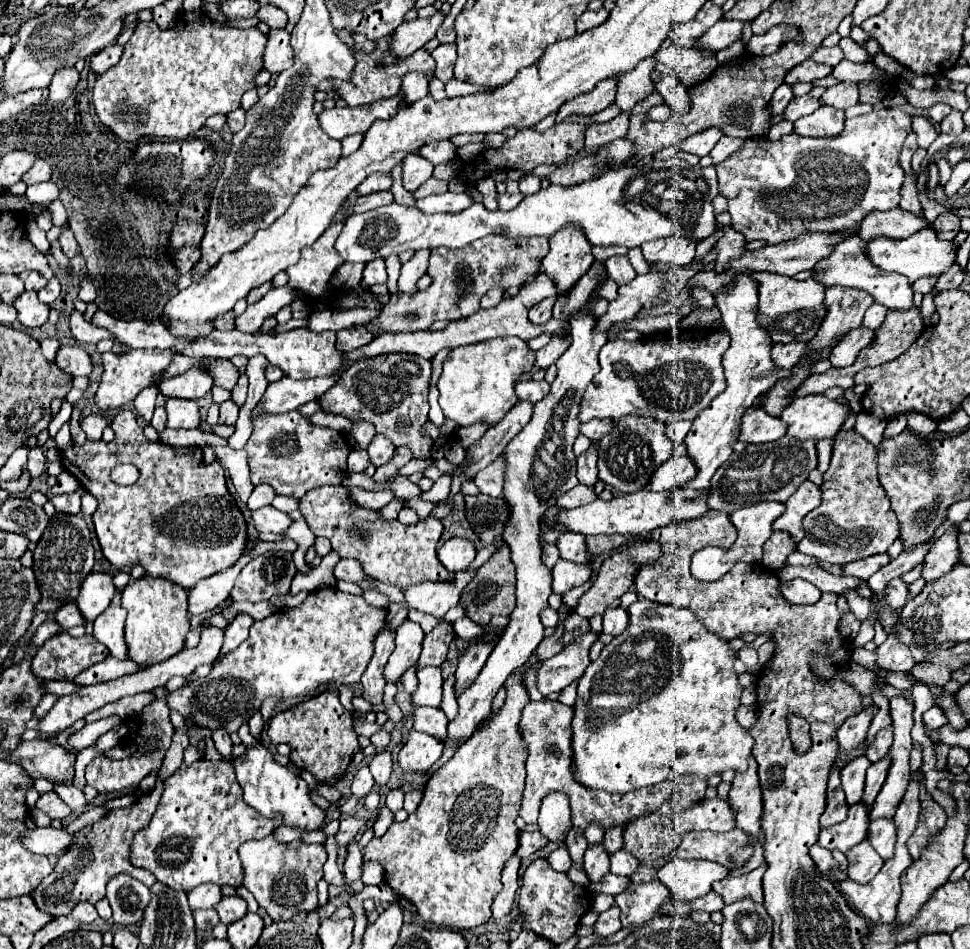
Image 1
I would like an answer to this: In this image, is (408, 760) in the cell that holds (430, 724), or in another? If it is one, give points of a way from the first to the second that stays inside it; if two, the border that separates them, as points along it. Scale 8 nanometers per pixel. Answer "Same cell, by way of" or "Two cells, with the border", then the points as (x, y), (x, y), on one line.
Two cells, with the border (414, 729), (416, 730), (416, 733), (425, 733), (426, 735), (433, 736), (434, 739), (437, 739), (438, 741), (444, 743)

